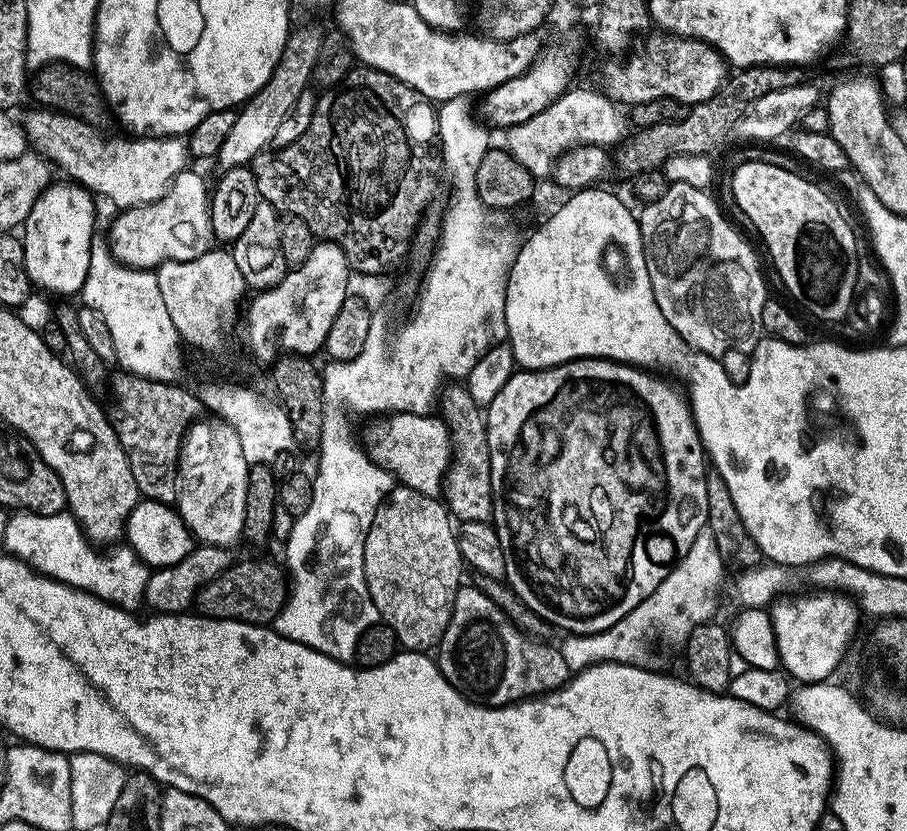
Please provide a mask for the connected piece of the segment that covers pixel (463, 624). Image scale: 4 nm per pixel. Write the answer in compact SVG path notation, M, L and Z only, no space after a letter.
M461 586L456 591L452 617L438 645L439 652L438 663L450 686L457 688L475 704L489 704L492 708L500 708L504 704L514 704L518 700L534 696L543 696L546 692L553 692L555 688L563 688L570 679L568 667L559 647L519 632L505 618L502 610L498 610L498 606L494 606L494 602L486 598L486 594L471 586Z

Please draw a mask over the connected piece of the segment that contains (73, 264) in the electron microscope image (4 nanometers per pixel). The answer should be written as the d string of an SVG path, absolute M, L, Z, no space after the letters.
M75 182L64 183L68 184L49 184L36 199L22 225L22 243L26 274L33 285L37 289L57 292L60 298L72 298L75 292L77 295L83 289L90 270L90 250L97 235L97 201L87 188Z

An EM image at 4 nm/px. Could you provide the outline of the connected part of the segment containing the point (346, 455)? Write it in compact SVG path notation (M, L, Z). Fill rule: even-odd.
M325 415L324 429L318 449L320 473L312 476L313 497L310 508L296 517L294 530L283 545L290 573L288 599L276 616L274 627L278 634L294 642L302 642L335 660L351 661L356 654L358 638L367 628L380 620L378 610L370 598L364 573L364 547L366 534L374 522L380 503L394 487L394 478L384 468L379 468L363 447L356 445L356 436L344 416Z

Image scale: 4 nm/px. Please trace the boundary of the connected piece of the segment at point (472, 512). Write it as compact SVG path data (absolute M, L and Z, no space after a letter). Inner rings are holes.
M452 382L447 385L441 391L438 397L438 415L441 420L444 421L444 424L448 427L448 433L450 434L450 438L452 439L452 460L448 463L448 473L444 475L444 486L442 489L442 500L443 503L446 505L449 513L457 521L463 522L466 520L487 520L491 521L492 519L492 475L490 474L490 446L488 445L488 421L486 419L486 412L483 407L480 408L476 405L476 400L474 397L471 396L470 393L464 389L465 385L460 382Z

